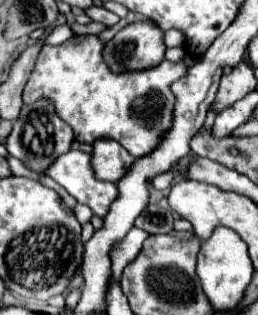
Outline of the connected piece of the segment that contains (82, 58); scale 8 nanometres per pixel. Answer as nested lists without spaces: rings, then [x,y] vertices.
[[[76,36],[60,46],[44,46],[36,66],[30,74],[30,80],[24,88],[24,104],[32,104],[40,98],[50,98],[56,106],[56,112],[62,120],[66,120],[78,142],[92,144],[98,138],[112,138],[120,142],[134,158],[146,156],[156,148],[160,142],[160,136],[170,128],[172,124],[172,106],[174,106],[174,94],[170,92],[170,84],[176,82],[186,74],[184,62],[168,62],[164,60],[160,66],[144,70],[144,72],[126,72],[126,74],[110,74],[106,64],[102,62],[102,40],[98,36]]]

